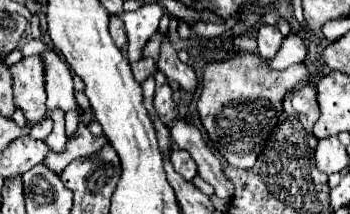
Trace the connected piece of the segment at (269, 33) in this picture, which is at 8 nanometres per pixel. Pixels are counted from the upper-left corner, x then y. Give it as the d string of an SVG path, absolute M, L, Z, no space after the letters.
M261 25L257 33L257 41L259 41L259 55L263 59L271 59L279 51L283 35L277 29L277 25Z

